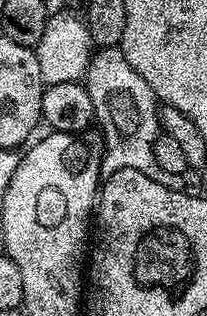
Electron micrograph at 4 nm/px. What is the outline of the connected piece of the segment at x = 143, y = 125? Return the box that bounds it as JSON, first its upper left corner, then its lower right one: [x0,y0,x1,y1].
[85,49,184,190]

